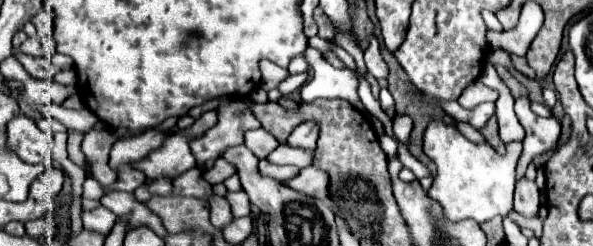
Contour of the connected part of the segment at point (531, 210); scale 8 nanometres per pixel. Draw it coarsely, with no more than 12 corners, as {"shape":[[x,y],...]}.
{"shape":[[528,178],[518,180],[514,210],[526,218],[536,218],[540,190]]}

